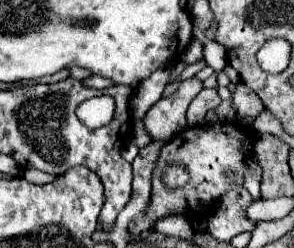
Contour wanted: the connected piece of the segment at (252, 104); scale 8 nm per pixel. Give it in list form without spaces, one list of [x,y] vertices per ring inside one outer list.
[[[240,85],[240,87],[236,87],[236,91],[232,95],[232,109],[238,119],[244,119],[244,117],[256,119],[264,107],[262,107],[260,99],[250,89]]]

